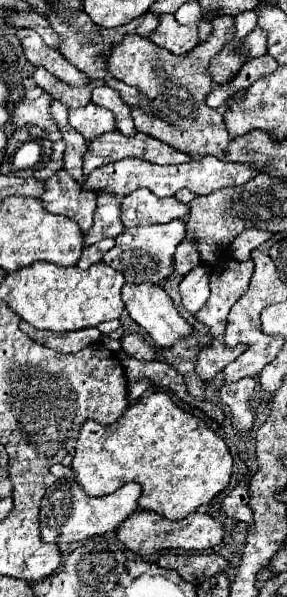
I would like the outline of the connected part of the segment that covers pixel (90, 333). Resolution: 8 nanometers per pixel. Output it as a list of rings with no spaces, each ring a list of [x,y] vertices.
[[[20,322],[20,330],[26,332],[28,336],[32,336],[34,340],[38,340],[40,344],[56,350],[56,352],[78,352],[94,342],[98,342],[100,338],[100,330],[98,328],[84,328],[84,330],[74,330],[74,332],[50,332],[50,330],[36,330],[34,326],[28,326],[28,322]]]

